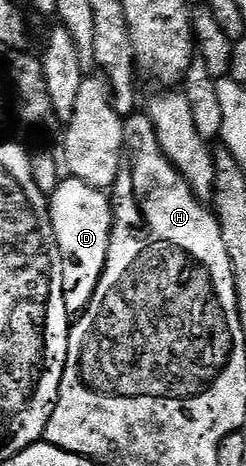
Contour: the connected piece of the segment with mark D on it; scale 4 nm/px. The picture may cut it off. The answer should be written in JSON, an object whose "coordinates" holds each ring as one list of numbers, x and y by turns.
{"coordinates":[[74,177,62,180,49,197,53,233,63,258,63,288,68,312,82,313,101,281,109,257,112,206,106,190]]}

